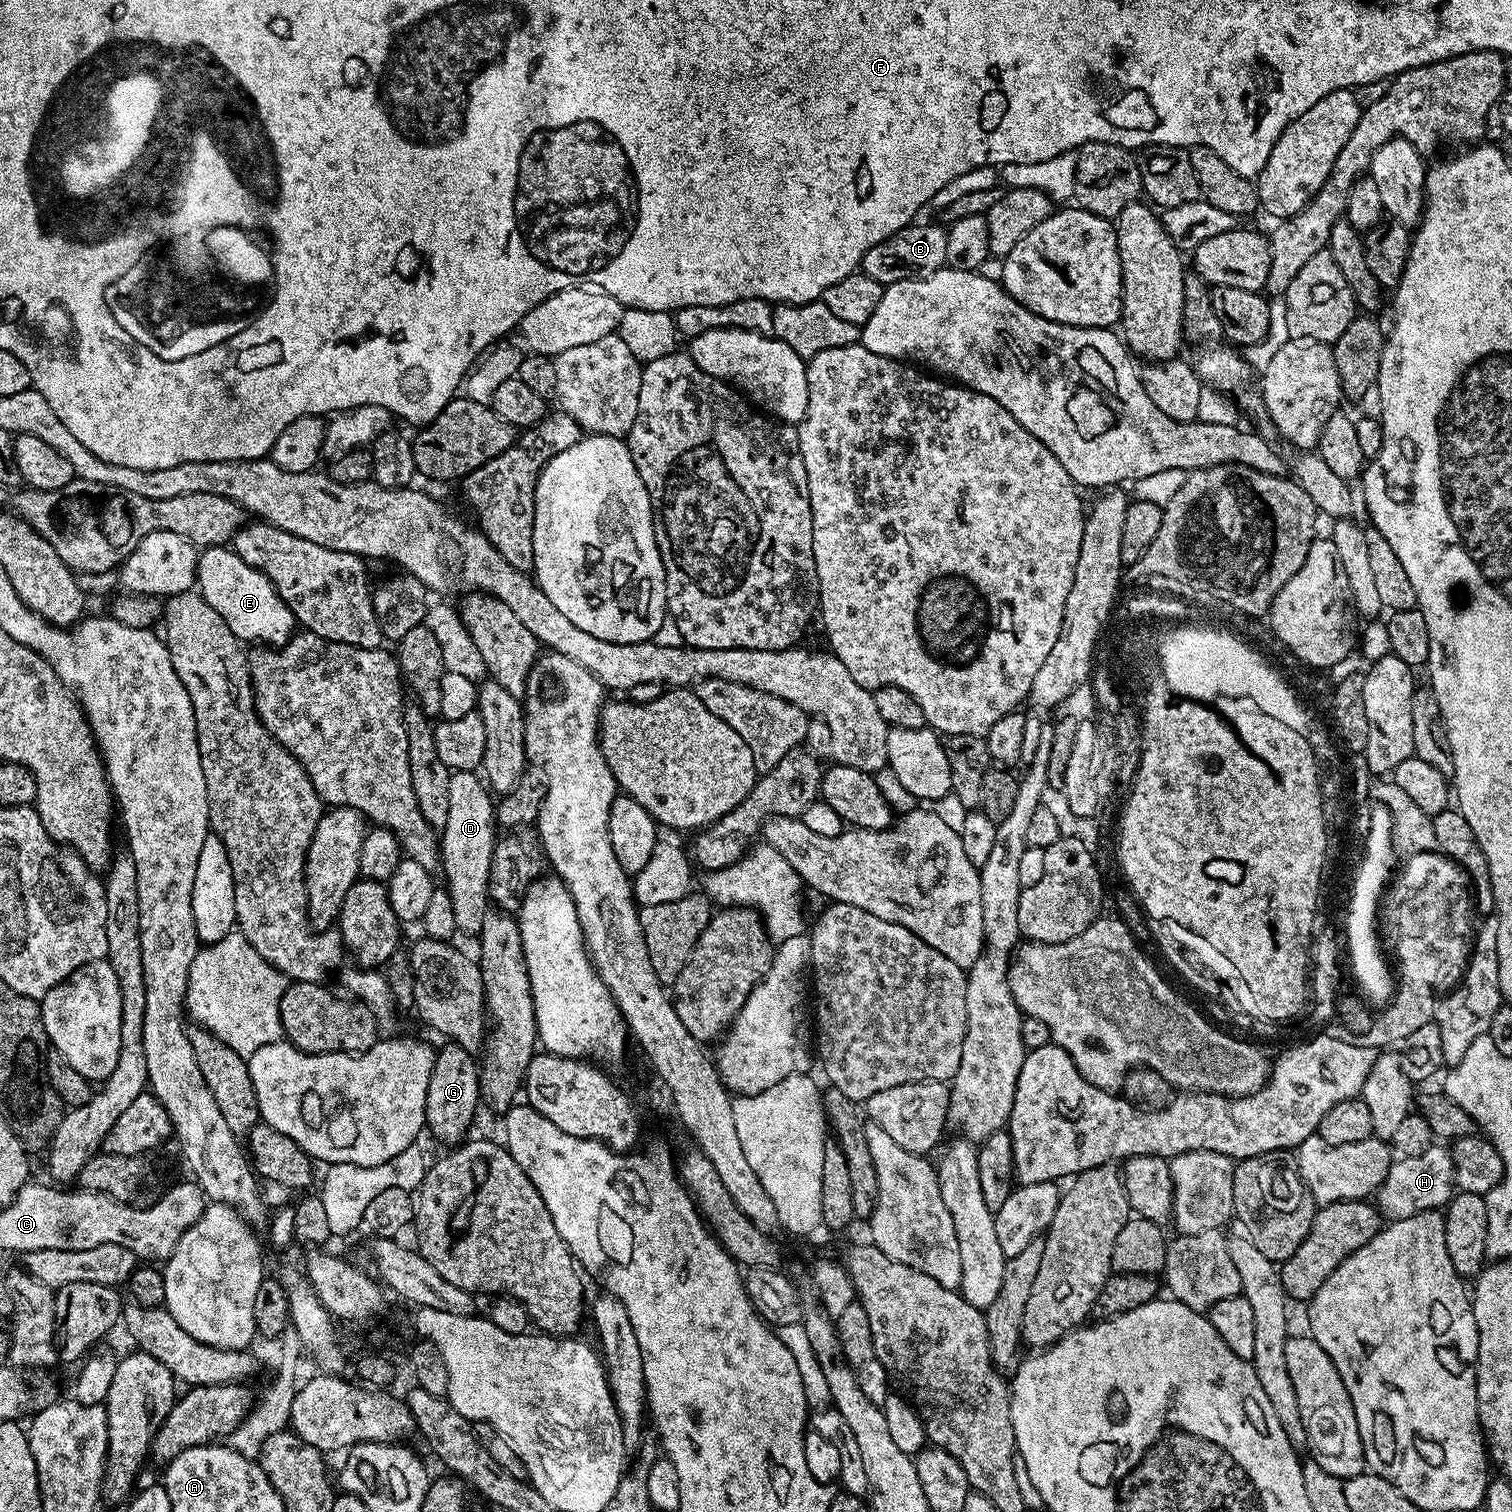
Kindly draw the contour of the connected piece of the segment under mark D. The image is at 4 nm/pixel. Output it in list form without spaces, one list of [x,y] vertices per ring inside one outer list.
[[[475,771],[453,772],[450,810],[446,813],[446,826],[439,837],[442,876],[448,879],[446,889],[453,902],[454,922],[461,933],[472,937],[480,933],[482,918],[486,918],[490,910],[488,879],[491,856],[498,839],[494,800],[491,798],[485,781]]]

